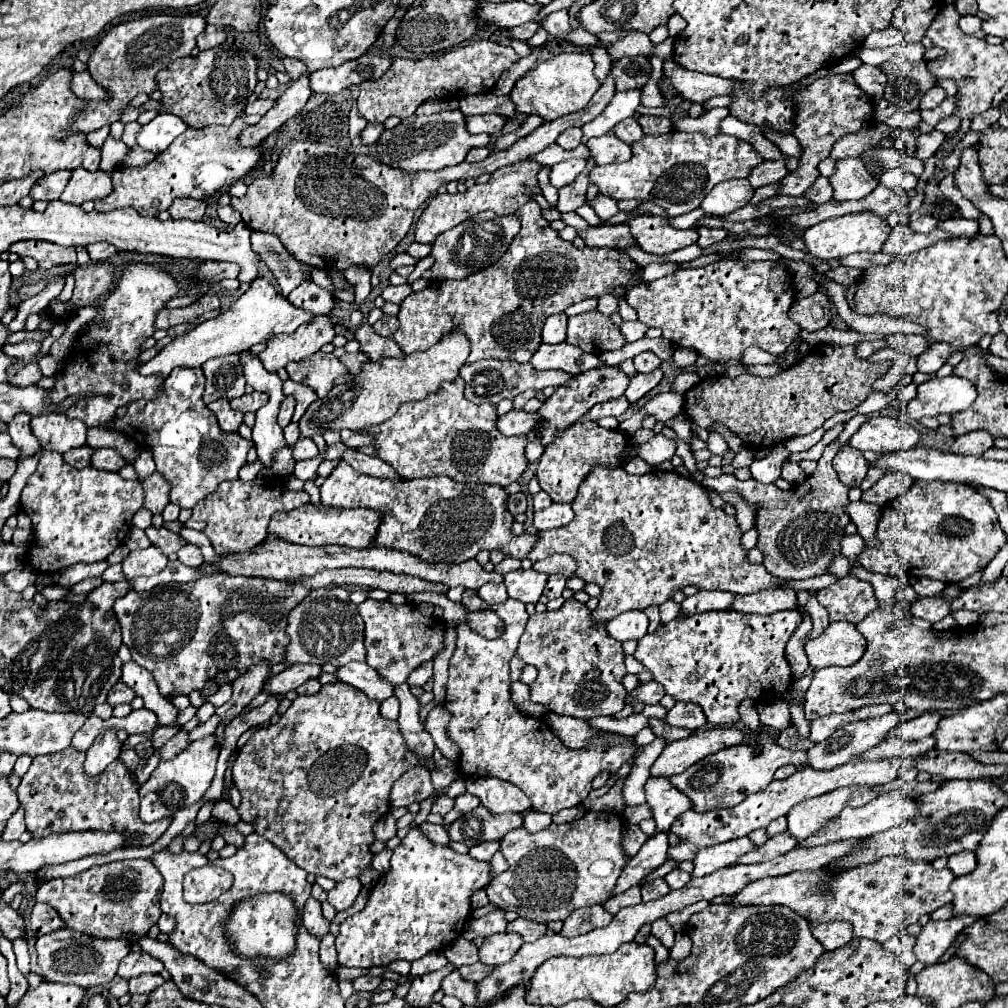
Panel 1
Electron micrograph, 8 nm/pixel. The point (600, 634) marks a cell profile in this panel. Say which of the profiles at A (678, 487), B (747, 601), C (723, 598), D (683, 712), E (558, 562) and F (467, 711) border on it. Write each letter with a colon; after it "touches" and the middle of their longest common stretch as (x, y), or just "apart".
A: touches (594, 620)
B: apart
C: apart
D: apart
E: apart
F: touches (521, 635)

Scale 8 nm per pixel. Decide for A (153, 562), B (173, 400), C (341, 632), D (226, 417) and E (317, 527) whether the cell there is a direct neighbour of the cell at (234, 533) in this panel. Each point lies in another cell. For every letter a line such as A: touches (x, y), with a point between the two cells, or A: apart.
A: apart
B: touches (214, 490)
C: apart
D: apart
E: touches (283, 511)

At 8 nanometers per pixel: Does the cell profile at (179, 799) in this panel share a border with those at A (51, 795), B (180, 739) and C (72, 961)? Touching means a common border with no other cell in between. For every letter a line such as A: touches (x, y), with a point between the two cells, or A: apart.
A: touches (138, 812)
B: touches (176, 756)
C: apart

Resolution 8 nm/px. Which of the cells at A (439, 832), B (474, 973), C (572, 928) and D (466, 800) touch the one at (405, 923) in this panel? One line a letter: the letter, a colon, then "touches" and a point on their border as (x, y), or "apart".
A: touches (429, 839)
B: apart
C: apart
D: apart

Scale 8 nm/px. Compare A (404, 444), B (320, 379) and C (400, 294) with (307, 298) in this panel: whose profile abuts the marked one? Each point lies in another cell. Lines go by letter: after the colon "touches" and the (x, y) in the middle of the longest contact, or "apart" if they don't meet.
A: apart
B: apart
C: apart

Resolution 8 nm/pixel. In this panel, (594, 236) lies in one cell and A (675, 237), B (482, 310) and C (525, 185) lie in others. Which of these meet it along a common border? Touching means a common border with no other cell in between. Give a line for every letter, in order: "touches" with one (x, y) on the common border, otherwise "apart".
A: touches (632, 235)
B: touches (606, 246)
C: apart

